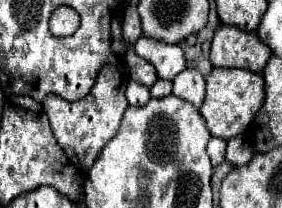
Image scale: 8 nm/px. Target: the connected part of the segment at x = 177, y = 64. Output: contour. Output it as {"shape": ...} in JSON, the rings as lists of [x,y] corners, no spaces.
{"shape":[[[141,36],[135,42],[133,50],[145,60],[153,60],[157,76],[163,80],[173,80],[179,72],[183,72],[187,68],[183,50],[179,46],[165,46],[165,44],[159,44],[159,42],[153,42],[153,40]]]}

